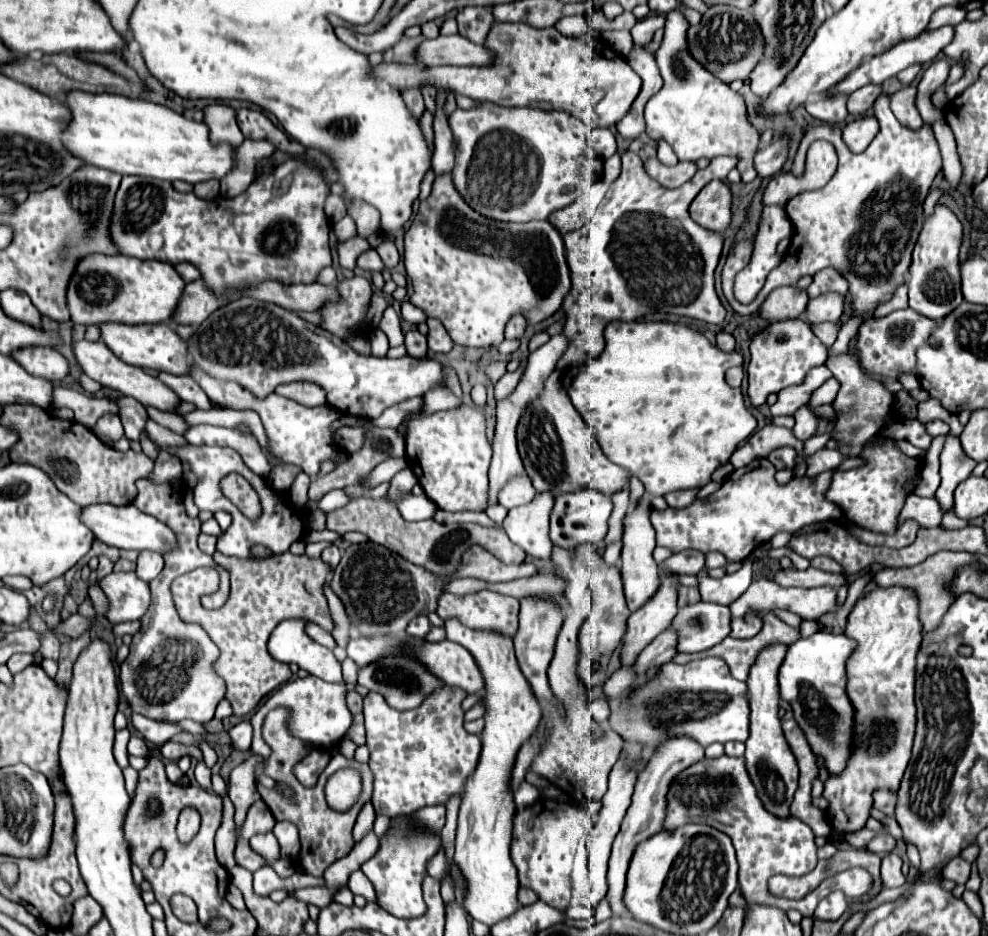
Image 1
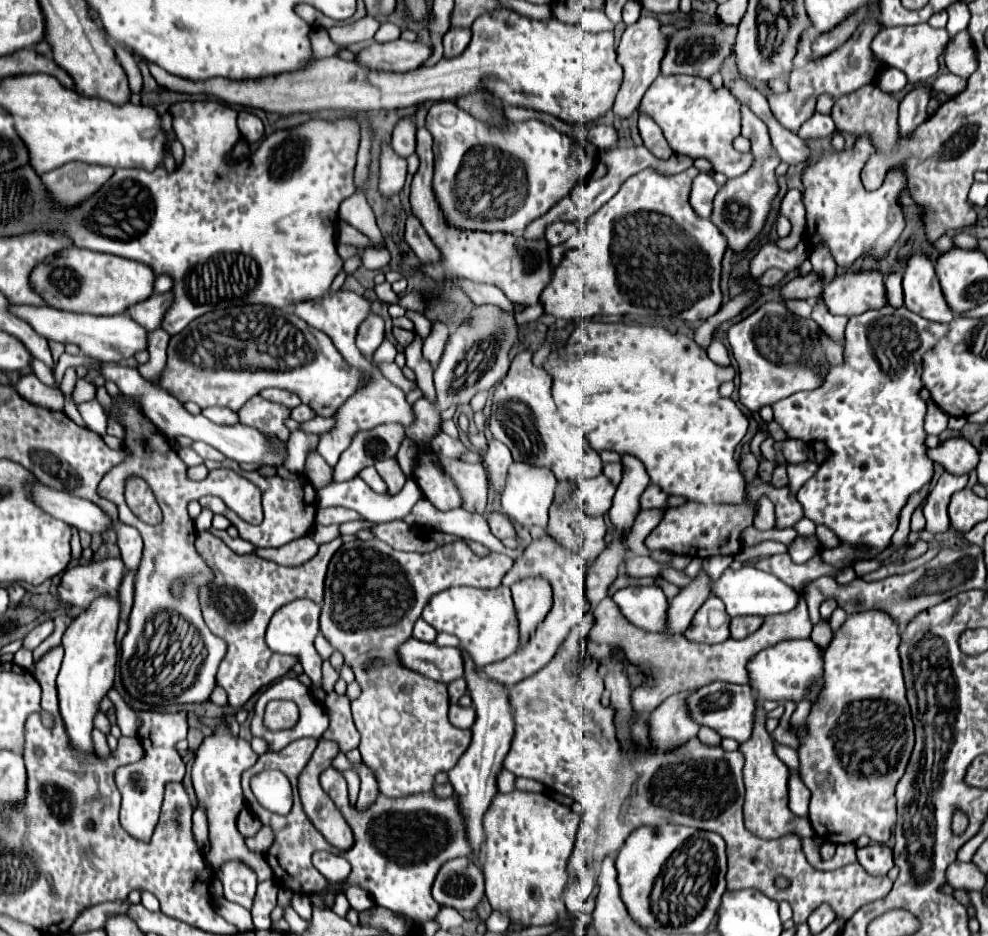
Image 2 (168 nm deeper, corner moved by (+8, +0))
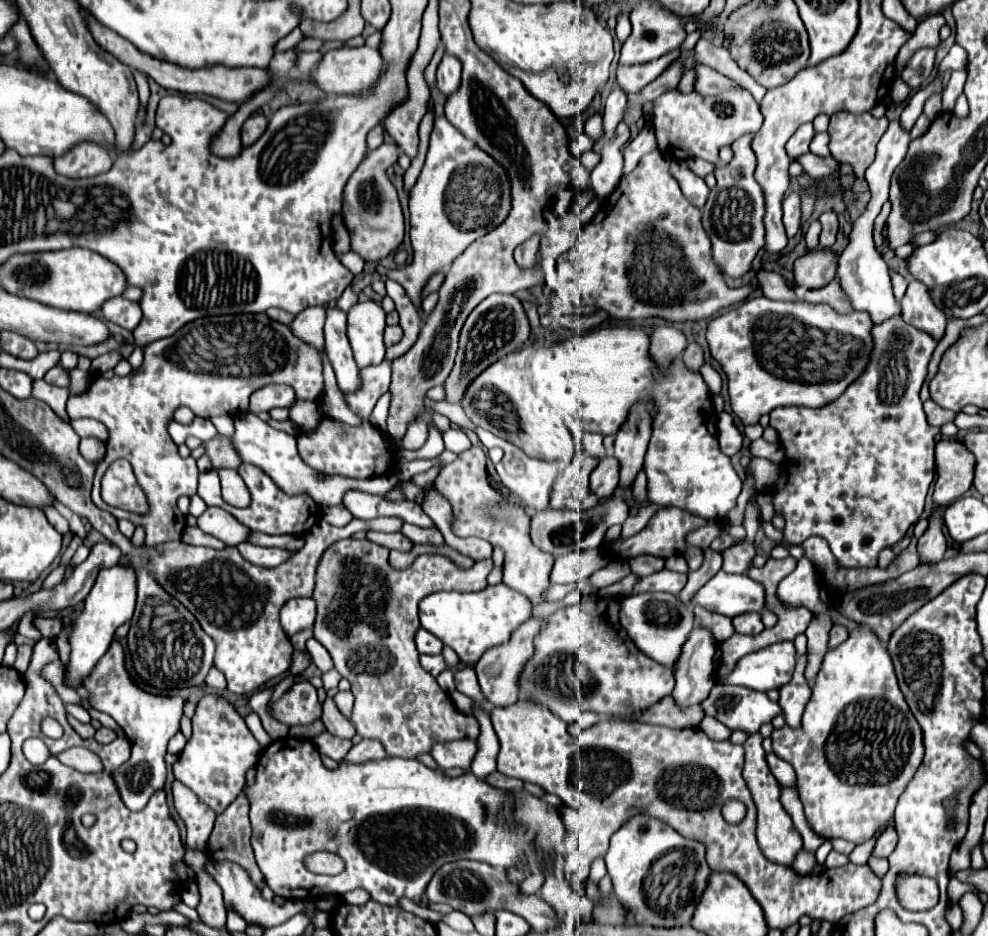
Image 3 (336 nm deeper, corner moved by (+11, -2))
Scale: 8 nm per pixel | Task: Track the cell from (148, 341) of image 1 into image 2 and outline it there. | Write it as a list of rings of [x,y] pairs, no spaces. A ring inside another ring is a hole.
[[[12,305],[12,313],[20,319],[28,321],[40,335],[52,341],[76,343],[84,355],[94,357],[104,363],[118,363],[122,359],[130,359],[140,351],[148,351],[148,331],[134,323],[130,315],[114,315],[114,317],[94,317],[82,313],[66,313],[50,307],[30,307],[30,305]]]

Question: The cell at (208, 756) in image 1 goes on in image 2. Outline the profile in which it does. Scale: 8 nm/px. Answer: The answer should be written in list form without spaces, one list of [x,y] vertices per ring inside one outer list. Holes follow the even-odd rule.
[[[144,711],[140,713],[144,725],[138,731],[138,739],[144,747],[144,759],[134,765],[120,767],[116,771],[116,785],[122,793],[122,809],[120,809],[120,823],[122,827],[136,839],[148,841],[154,833],[154,825],[158,825],[160,807],[164,799],[164,785],[170,781],[184,779],[184,763],[174,749],[176,741],[186,739],[188,723],[184,713],[160,713],[160,711]]]

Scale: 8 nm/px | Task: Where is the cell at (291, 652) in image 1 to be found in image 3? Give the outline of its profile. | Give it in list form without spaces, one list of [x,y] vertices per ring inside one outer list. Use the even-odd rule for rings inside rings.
[[[311,597],[289,599],[281,609],[281,625],[291,637],[301,629],[311,629],[315,621],[315,601]]]

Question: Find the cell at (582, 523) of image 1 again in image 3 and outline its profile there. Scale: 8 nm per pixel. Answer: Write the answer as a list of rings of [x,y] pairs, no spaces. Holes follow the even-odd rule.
[[[605,457],[599,461],[591,473],[591,491],[599,497],[611,497],[619,485],[619,461],[615,457]]]

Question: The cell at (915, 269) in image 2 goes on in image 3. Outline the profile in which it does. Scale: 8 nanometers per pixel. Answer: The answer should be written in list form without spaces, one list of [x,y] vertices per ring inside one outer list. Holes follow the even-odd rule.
[[[917,281],[909,283],[909,289],[901,301],[901,307],[903,307],[903,319],[907,323],[929,333],[937,341],[943,339],[947,317],[939,307],[935,307],[923,283],[917,283]]]

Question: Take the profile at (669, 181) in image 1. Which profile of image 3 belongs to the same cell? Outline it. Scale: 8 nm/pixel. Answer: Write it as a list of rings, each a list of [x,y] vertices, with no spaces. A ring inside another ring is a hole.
[[[647,123],[647,125],[641,129],[641,133],[639,133],[633,141],[629,141],[627,147],[623,149],[623,157],[625,157],[625,169],[623,169],[623,173],[625,173],[625,175],[631,173],[631,171],[637,167],[639,159],[641,159],[643,155],[647,155],[651,149],[655,149],[655,141],[653,141],[653,129],[651,129],[651,125]]]

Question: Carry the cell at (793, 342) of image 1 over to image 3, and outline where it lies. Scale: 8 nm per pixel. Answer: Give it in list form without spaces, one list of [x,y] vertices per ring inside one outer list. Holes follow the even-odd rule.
[[[759,295],[755,299],[747,299],[737,309],[713,317],[707,325],[705,337],[711,357],[727,375],[733,413],[741,419],[743,425],[755,425],[759,423],[761,415],[771,413],[775,407],[823,407],[839,397],[867,369],[873,347],[871,327],[871,317],[865,311],[839,315],[827,305],[807,303],[803,299],[773,301],[765,295]]]

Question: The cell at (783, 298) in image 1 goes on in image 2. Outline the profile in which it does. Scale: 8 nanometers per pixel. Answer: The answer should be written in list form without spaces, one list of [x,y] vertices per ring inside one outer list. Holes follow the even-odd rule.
[[[810,273],[806,277],[794,277],[792,281],[784,283],[780,287],[780,301],[788,301],[788,299],[816,299],[822,293],[822,281],[818,279],[818,275]]]

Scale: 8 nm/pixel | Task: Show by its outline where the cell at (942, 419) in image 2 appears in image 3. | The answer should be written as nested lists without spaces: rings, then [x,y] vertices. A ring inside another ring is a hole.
[[[927,399],[923,403],[923,409],[925,409],[925,415],[927,415],[927,421],[931,425],[935,425],[935,427],[941,427],[941,425],[945,425],[945,423],[949,423],[949,421],[953,421],[957,417],[957,413],[939,407],[933,399]]]

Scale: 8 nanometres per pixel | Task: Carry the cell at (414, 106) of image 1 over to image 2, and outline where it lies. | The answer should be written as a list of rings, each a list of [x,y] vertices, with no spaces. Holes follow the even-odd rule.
[[[400,117],[394,133],[392,133],[392,147],[398,155],[408,157],[416,151],[416,125],[412,121],[412,117]]]

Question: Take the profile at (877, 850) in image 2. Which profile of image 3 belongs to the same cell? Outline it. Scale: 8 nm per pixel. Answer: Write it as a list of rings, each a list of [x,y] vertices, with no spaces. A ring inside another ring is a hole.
[[[887,825],[887,829],[877,837],[877,845],[873,849],[875,857],[889,857],[891,851],[897,845],[897,833],[893,829],[893,825]]]

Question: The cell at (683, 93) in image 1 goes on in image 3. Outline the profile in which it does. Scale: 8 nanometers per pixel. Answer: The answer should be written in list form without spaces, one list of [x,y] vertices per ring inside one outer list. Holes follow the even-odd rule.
[[[733,87],[725,93],[713,97],[701,97],[697,93],[681,95],[681,93],[663,93],[653,101],[653,127],[657,133],[659,151],[667,159],[705,159],[711,163],[719,163],[719,149],[743,137],[745,133],[759,131],[763,123],[763,115],[753,95],[743,87]]]

